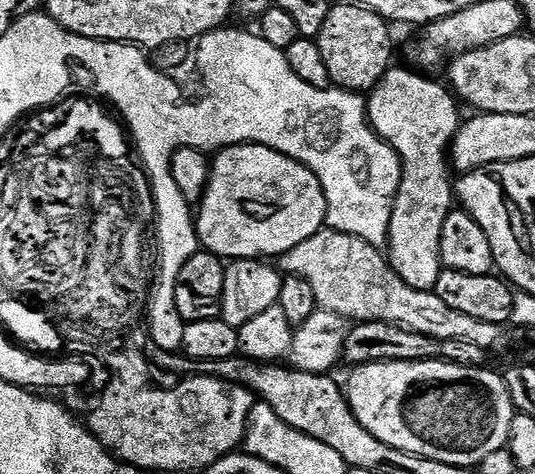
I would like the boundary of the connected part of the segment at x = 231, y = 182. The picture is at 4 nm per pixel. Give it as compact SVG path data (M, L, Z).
M227 146L213 155L210 183L196 210L197 241L223 260L274 260L326 226L326 193L304 164L267 146Z

